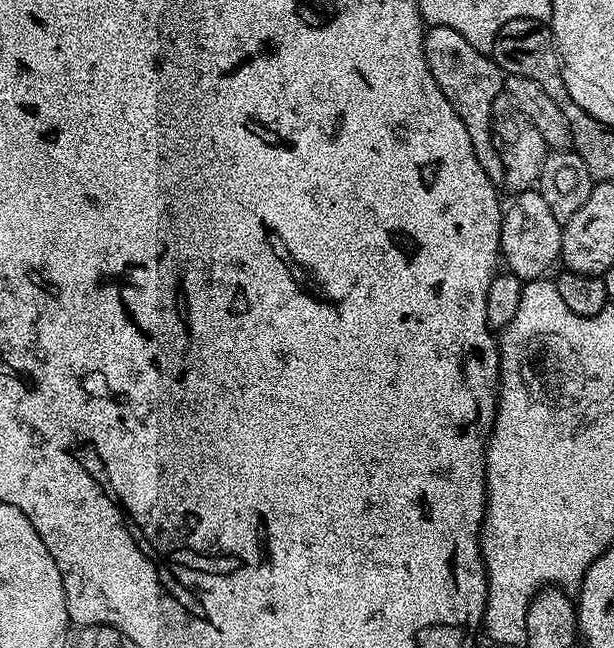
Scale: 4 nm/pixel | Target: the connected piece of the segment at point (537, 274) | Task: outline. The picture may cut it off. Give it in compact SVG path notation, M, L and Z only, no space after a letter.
M539 191L519 193L513 200L516 201L509 208L507 205L500 221L500 255L507 271L519 280L538 280L552 263L560 260L562 224L550 214L550 206L546 206L546 198L542 198Z

